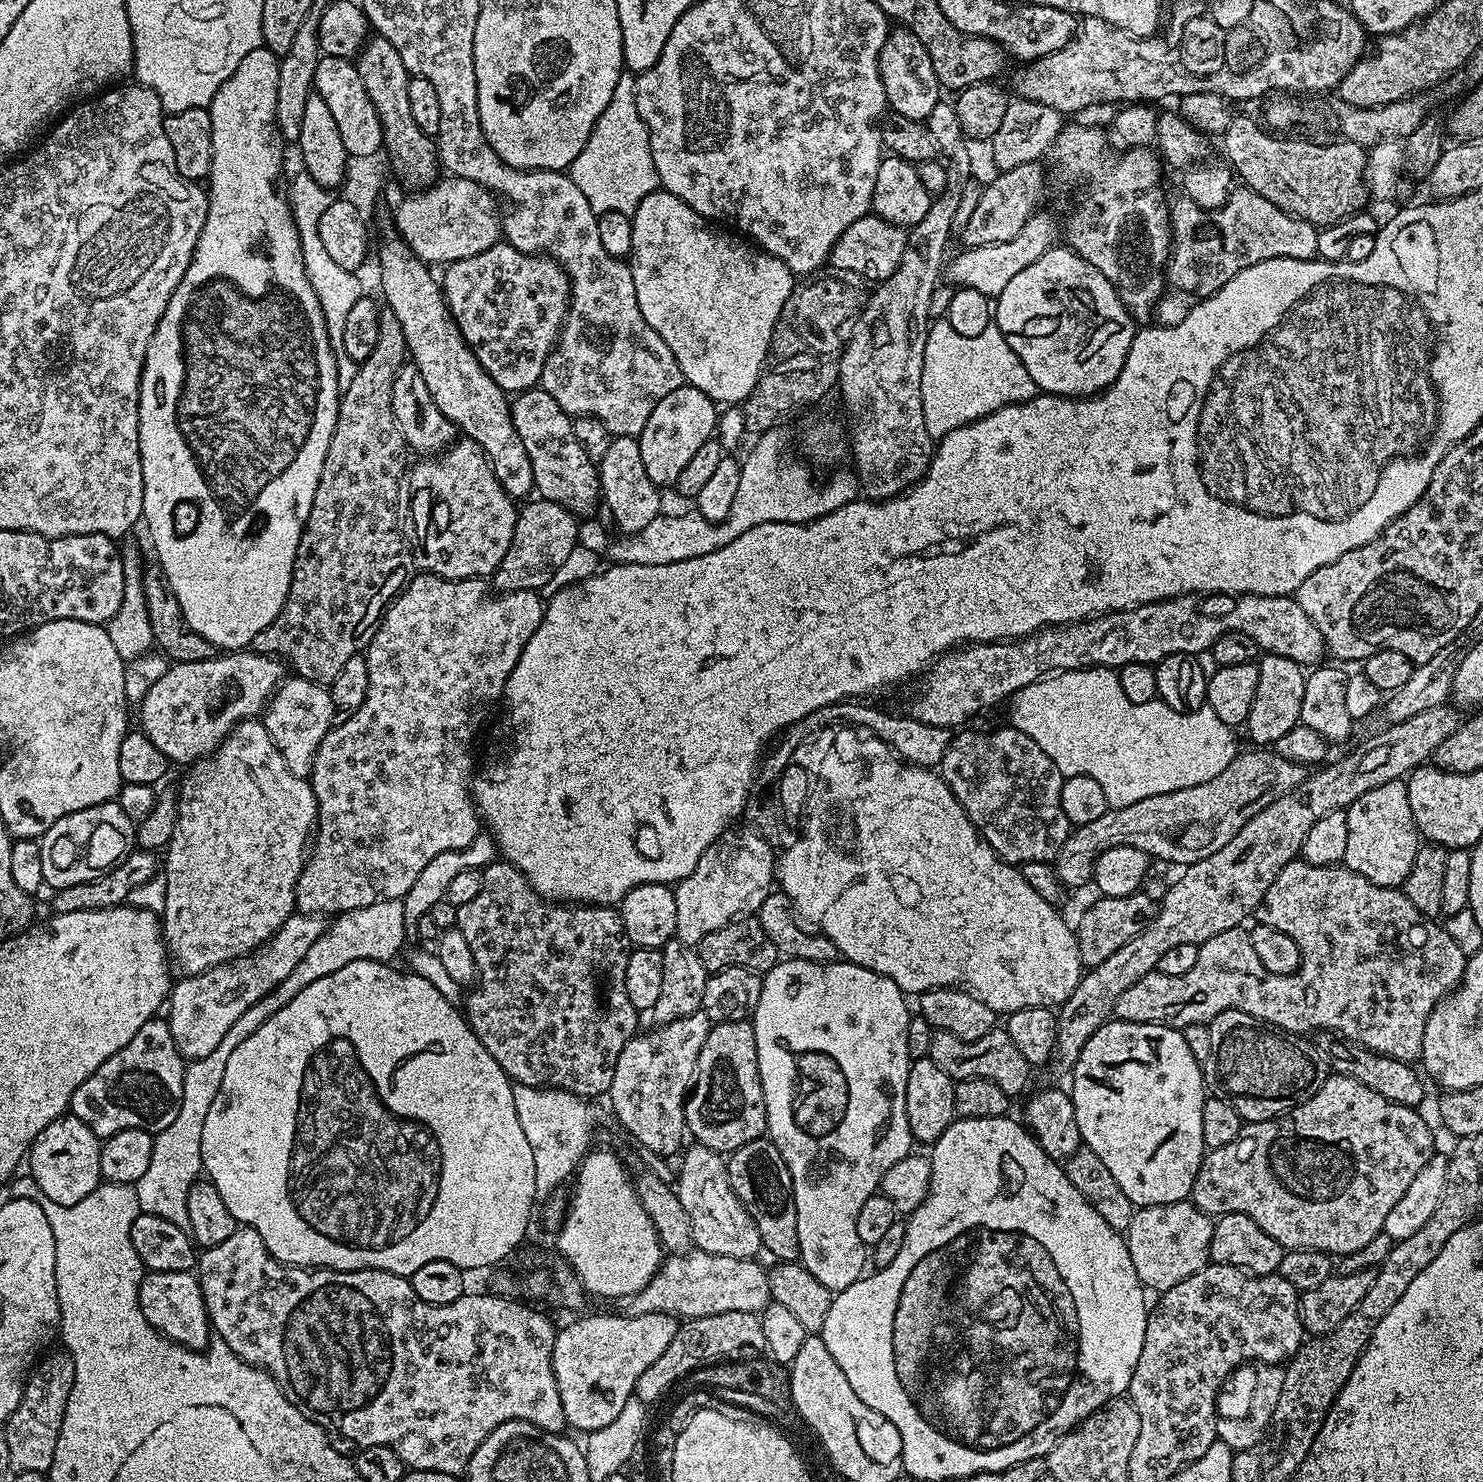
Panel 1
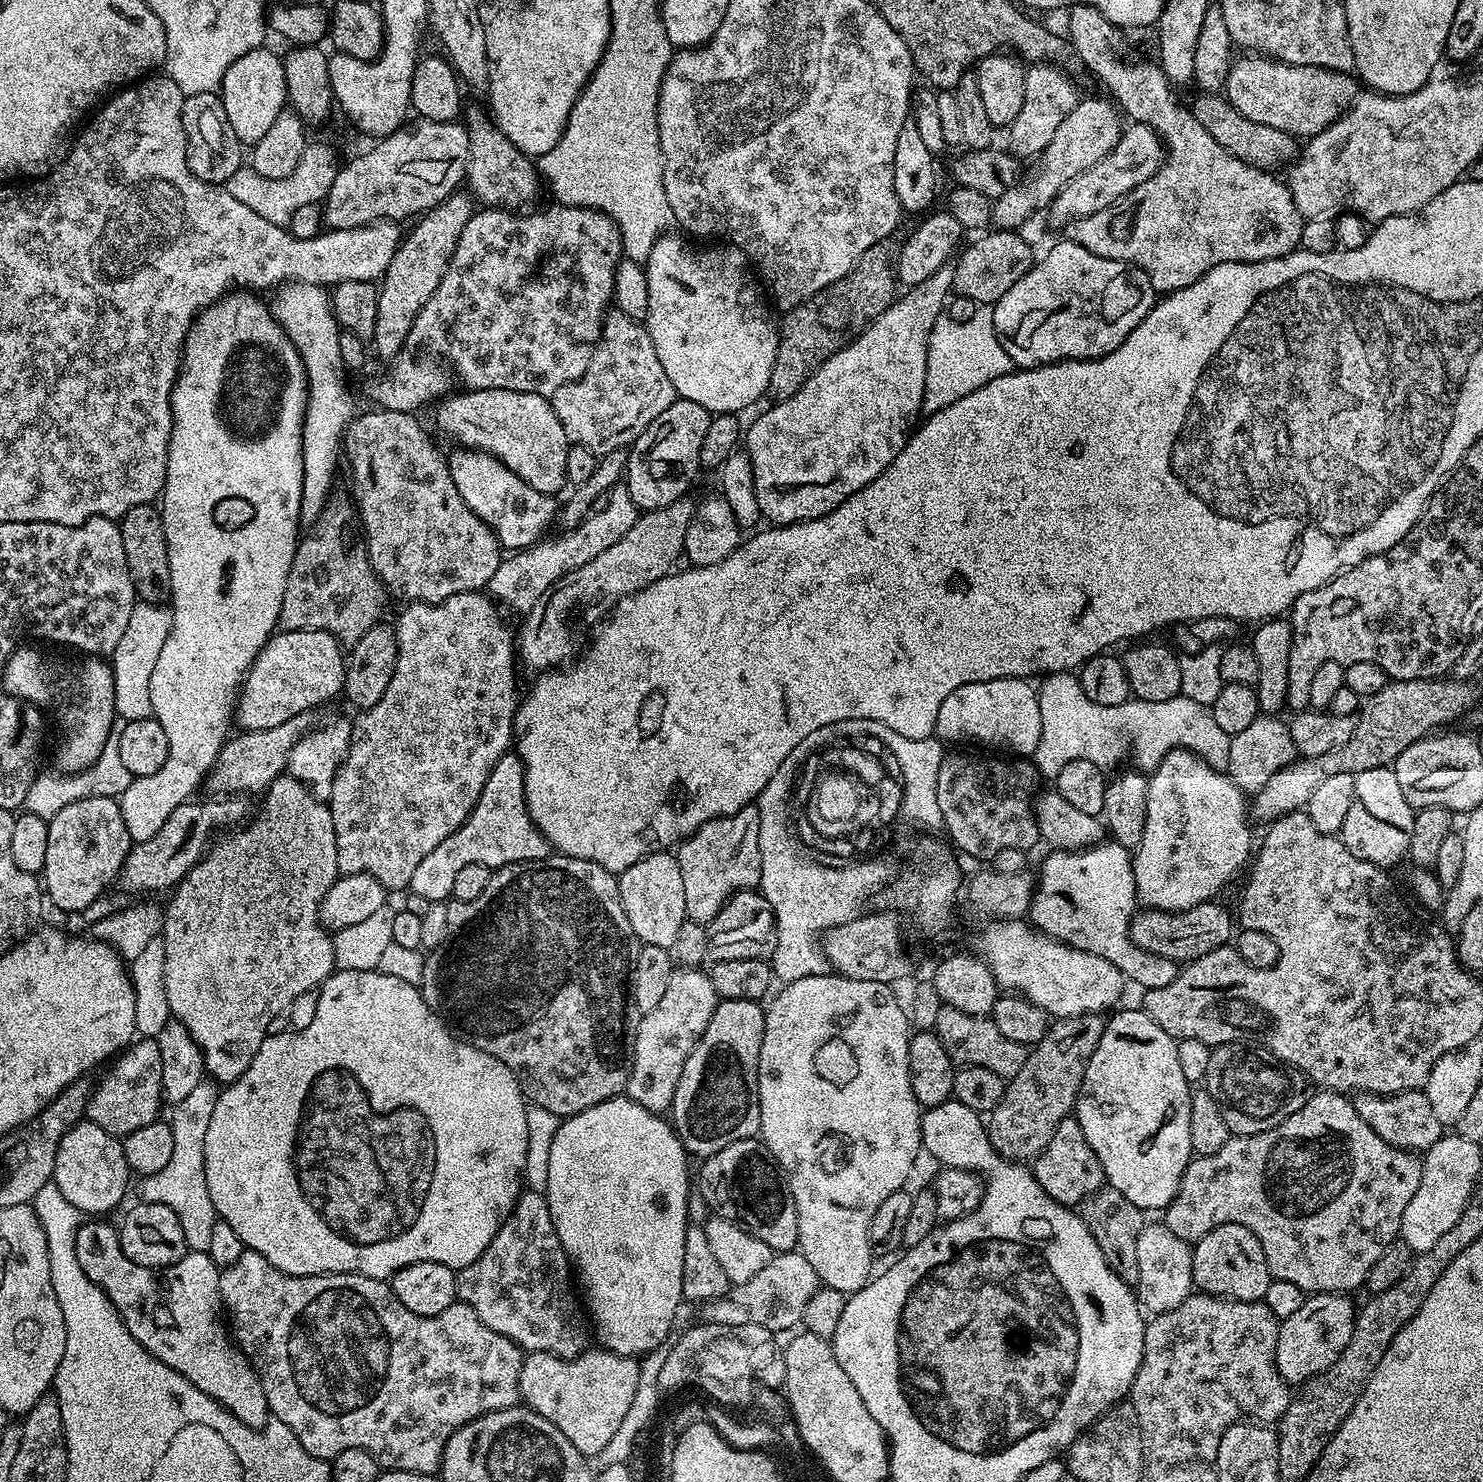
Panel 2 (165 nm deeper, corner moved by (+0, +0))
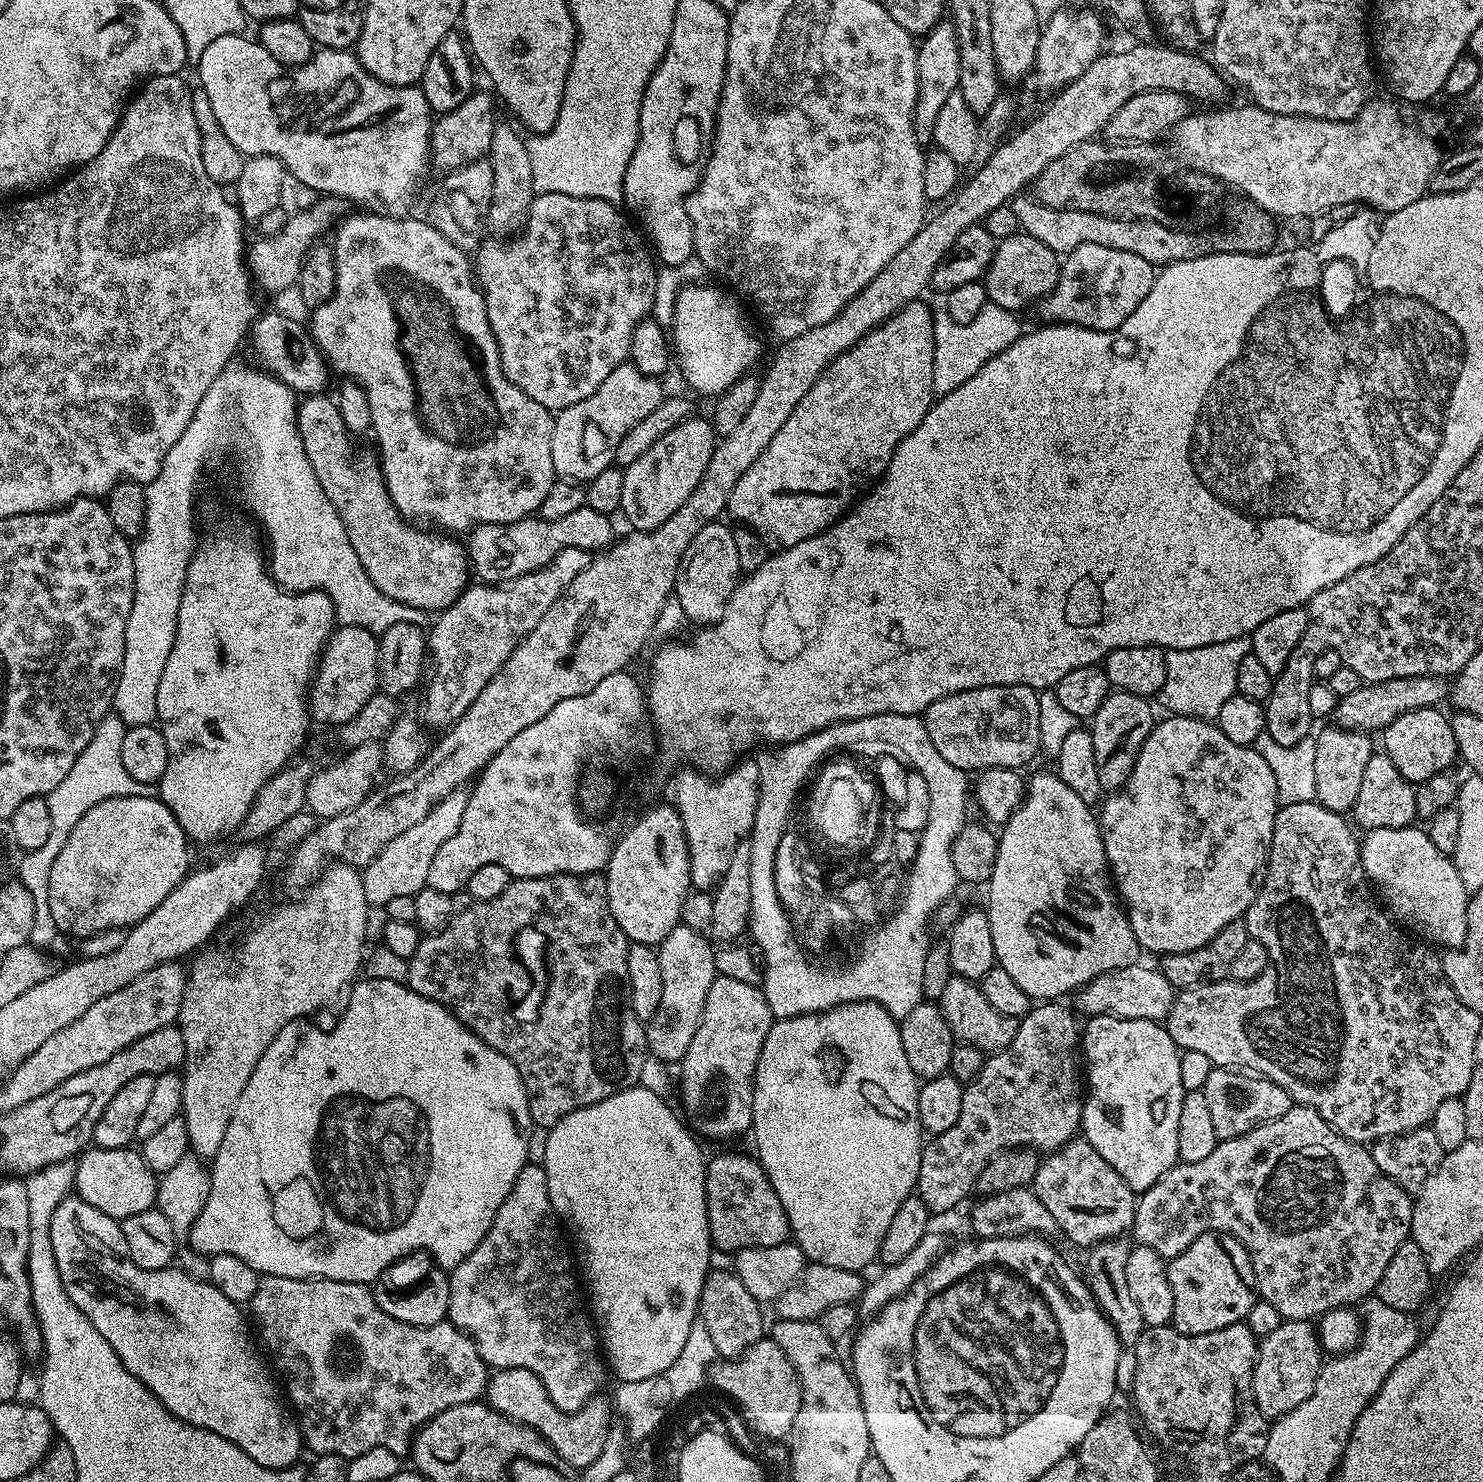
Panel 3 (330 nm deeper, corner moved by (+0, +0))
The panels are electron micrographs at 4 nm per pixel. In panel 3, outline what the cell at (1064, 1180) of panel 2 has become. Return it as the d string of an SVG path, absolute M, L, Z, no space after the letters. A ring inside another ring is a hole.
M1086 1139L1071 1140L1055 1152L1047 1153L1041 1159L1030 1187L1038 1202L1050 1210L1062 1236L1064 1232L1066 1239L1081 1244L1084 1250L1104 1240L1123 1237L1134 1222L1137 1193L1126 1186L1118 1170L1114 1170Z

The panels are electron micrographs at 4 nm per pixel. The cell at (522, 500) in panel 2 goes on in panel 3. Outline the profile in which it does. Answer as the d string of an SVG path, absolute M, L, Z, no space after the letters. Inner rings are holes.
M585 506L574 510L574 514L566 514L566 518L529 518L509 524L478 524L467 533L466 551L475 575L477 572L483 583L500 584L503 580L518 578L546 566L567 548L607 549L614 540L612 522L606 514L598 514L598 510Z

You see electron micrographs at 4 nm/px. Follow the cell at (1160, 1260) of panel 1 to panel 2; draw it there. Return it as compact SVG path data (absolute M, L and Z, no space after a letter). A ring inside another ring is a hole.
M1162 1222L1145 1223L1138 1235L1138 1278L1134 1285L1140 1306L1153 1315L1181 1305L1192 1294L1192 1244L1178 1238Z

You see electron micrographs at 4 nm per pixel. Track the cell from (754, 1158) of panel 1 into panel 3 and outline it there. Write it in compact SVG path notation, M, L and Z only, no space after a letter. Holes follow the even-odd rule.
M724 1152L707 1161L706 1210L713 1245L729 1254L741 1252L743 1248L769 1248L785 1243L789 1239L786 1210L774 1194L774 1186L768 1181L759 1159L740 1152Z

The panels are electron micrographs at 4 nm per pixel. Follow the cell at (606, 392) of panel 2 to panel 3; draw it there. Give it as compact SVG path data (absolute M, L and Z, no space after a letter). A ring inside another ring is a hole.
M625 362L616 367L614 374L610 374L590 398L582 398L582 402L574 402L574 406L566 406L555 413L550 454L554 454L557 477L587 482L594 474L602 474L602 470L613 467L615 448L622 438L666 397L659 383L657 377L647 376L631 362Z

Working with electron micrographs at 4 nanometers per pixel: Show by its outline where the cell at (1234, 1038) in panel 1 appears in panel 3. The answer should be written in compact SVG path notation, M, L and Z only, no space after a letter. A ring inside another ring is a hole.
M1213 1067L1210 1078L1206 1078L1206 1086L1202 1089L1214 1122L1214 1130L1221 1140L1238 1138L1290 1110L1294 1101L1278 1082L1267 1080L1264 1076L1249 1074L1234 1068Z

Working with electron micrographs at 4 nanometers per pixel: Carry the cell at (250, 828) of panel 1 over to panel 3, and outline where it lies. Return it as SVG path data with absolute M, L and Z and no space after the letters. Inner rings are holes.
M339 862L329 863L303 895L286 903L290 904L266 913L245 934L237 948L205 947L191 961L192 968L190 964L187 969L188 985L182 994L178 1021L186 1046L181 1106L190 1134L189 1149L201 1158L218 1154L226 1126L230 1126L230 1118L234 1118L234 1106L238 1106L238 1098L242 1098L242 1090L246 1090L246 1082L250 1082L250 1074L254 1074L254 1066L258 1066L258 1058L262 1058L266 1046L289 1027L287 1024L291 1020L308 1016L320 1007L328 1008L339 996L347 998L362 972L370 906L362 890L362 875L357 869Z

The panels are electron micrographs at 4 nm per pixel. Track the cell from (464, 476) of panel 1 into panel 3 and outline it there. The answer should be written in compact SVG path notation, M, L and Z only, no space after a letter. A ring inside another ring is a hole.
M305 395L299 401L294 419L300 432L302 450L314 469L314 478L318 478L318 486L326 490L326 498L330 498L334 510L338 510L338 518L342 518L342 526L346 526L346 538L350 538L350 546L354 546L354 554L358 554L358 562L362 562L362 570L366 570L370 582L374 582L374 586L378 586L378 590L382 590L386 598L394 598L394 602L414 606L425 614L439 614L450 607L470 584L470 561L465 545L461 541L459 544L456 541L459 539L451 535L441 534L436 530L425 530L400 515L386 490L386 482L377 457L355 456L352 453L353 437L342 422L340 407L331 395Z

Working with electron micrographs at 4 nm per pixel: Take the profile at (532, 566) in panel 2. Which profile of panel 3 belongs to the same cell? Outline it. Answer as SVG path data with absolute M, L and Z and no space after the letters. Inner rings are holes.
M567 548L546 566L530 574L503 580L500 584L473 583L450 607L439 613L433 619L436 621L432 624L432 632L430 628L426 636L430 675L427 677L428 689L424 692L423 723L444 730L462 718L462 714L474 706L474 698L486 690L486 682L502 670L506 658L514 654L524 636L542 622L542 614L562 598L570 582L574 582L593 559L589 549Z

